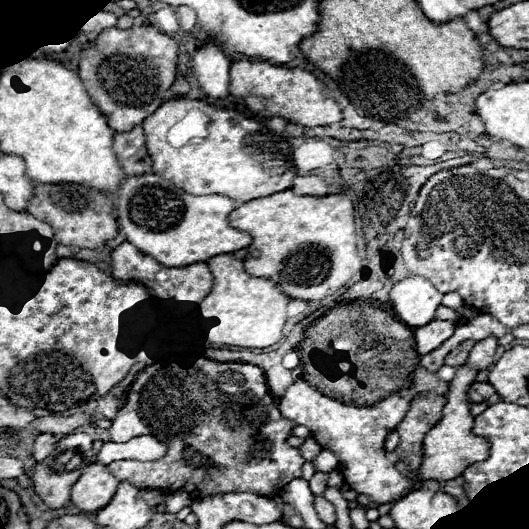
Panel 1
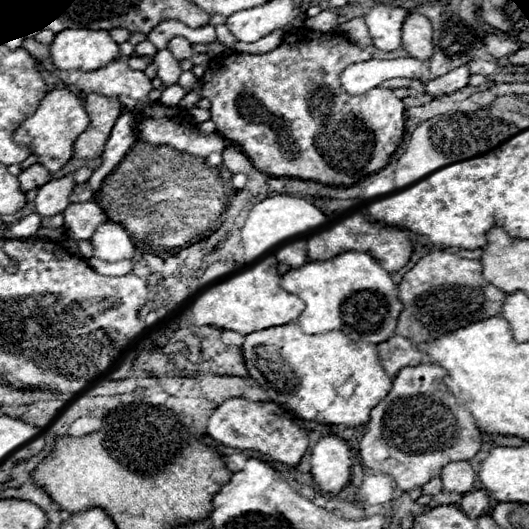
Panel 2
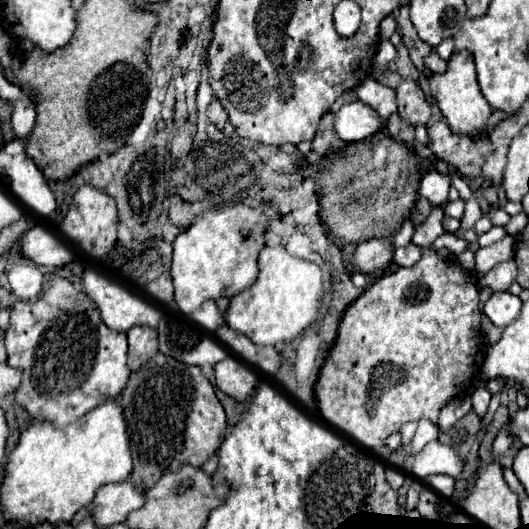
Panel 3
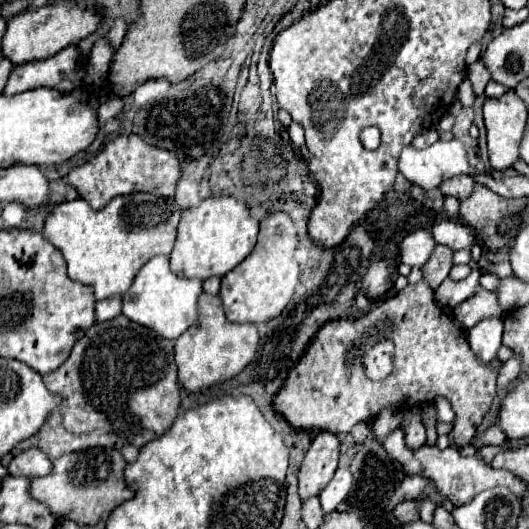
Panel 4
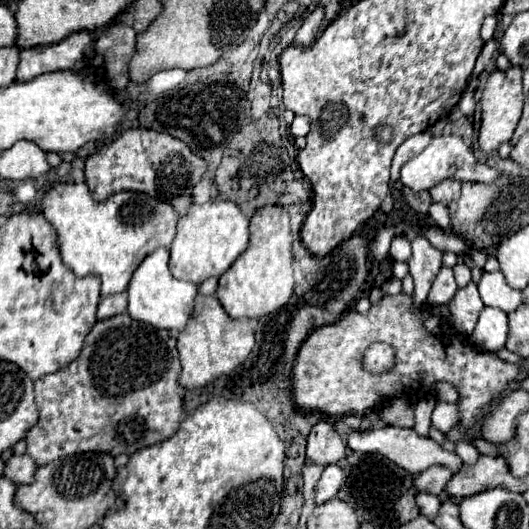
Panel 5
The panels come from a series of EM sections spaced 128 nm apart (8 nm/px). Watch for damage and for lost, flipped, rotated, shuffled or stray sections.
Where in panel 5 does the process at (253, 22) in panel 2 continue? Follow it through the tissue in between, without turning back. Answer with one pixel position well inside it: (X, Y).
(493, 327)

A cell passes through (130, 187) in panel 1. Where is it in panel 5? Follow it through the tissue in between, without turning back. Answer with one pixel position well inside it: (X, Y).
(155, 296)

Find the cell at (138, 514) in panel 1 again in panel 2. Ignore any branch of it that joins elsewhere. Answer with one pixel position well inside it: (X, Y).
(384, 19)

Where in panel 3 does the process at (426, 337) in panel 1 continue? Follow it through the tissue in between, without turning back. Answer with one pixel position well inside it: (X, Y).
(384, 100)

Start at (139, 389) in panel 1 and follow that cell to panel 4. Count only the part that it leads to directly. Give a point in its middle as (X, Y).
(328, 391)

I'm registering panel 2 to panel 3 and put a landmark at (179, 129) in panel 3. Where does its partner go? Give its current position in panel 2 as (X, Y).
(136, 366)

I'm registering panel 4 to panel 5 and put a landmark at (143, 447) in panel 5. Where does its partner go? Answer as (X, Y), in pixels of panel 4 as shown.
(143, 443)

